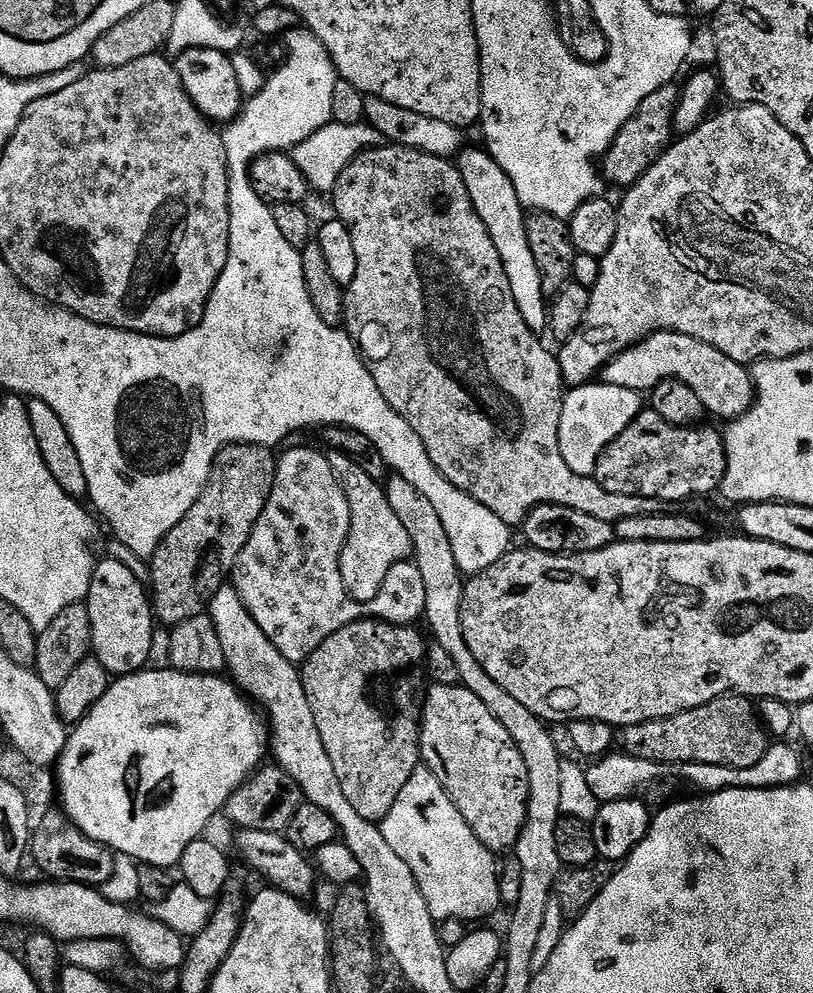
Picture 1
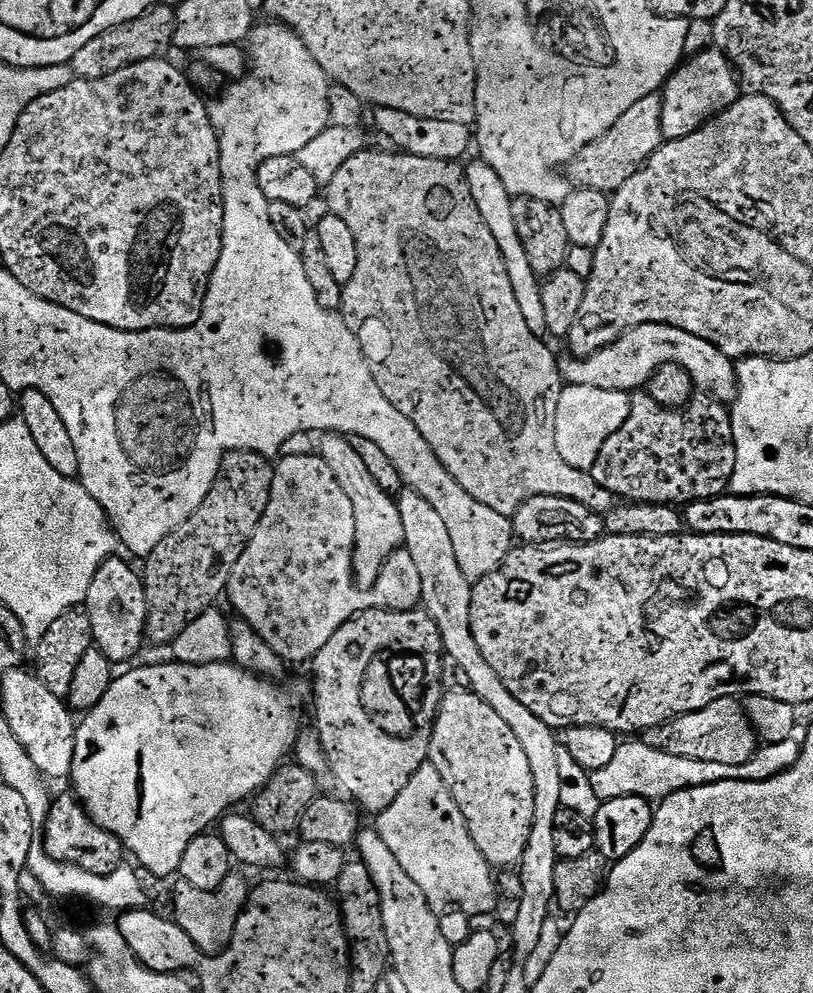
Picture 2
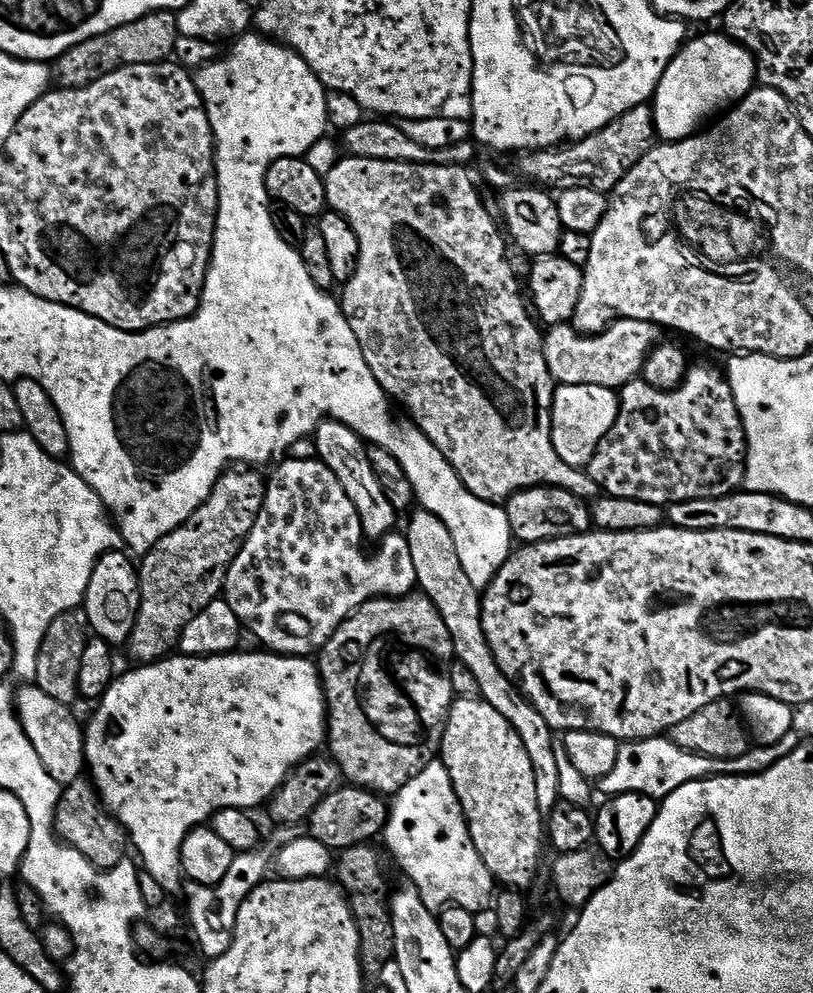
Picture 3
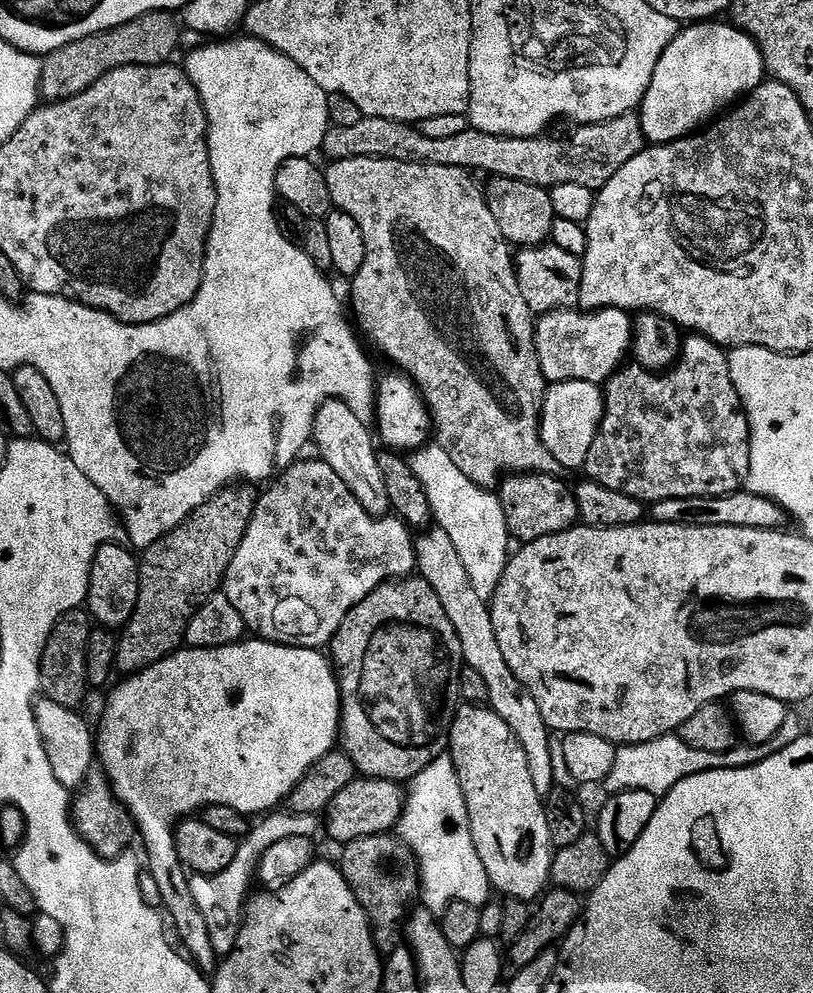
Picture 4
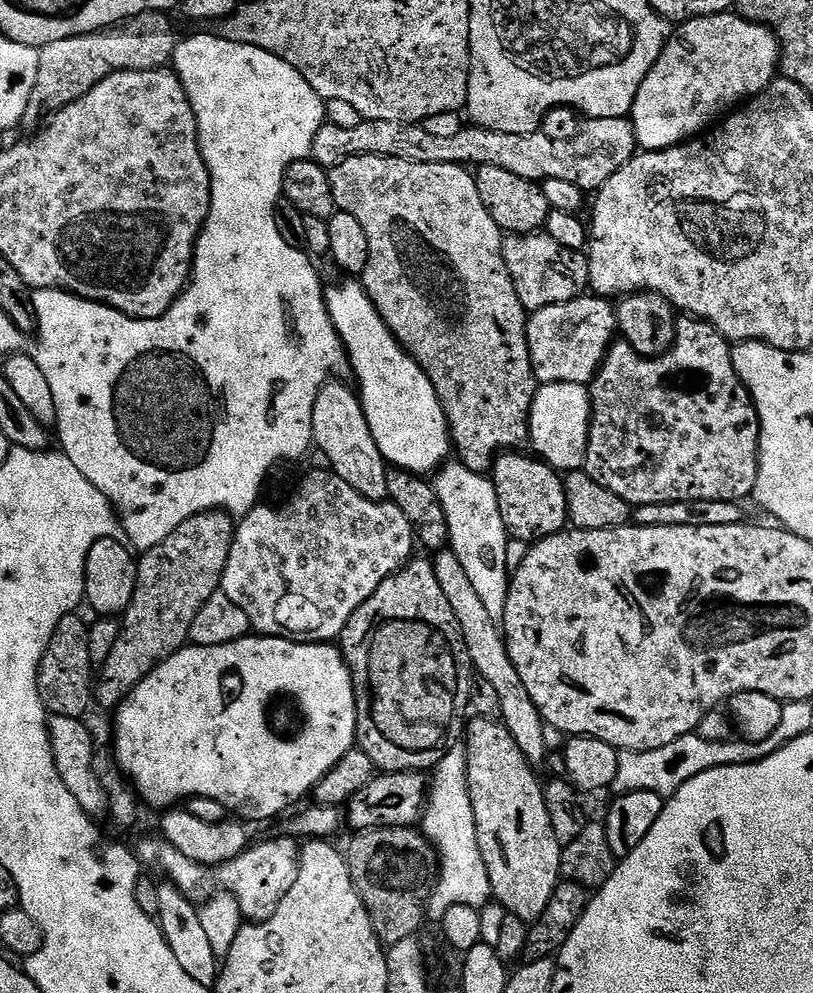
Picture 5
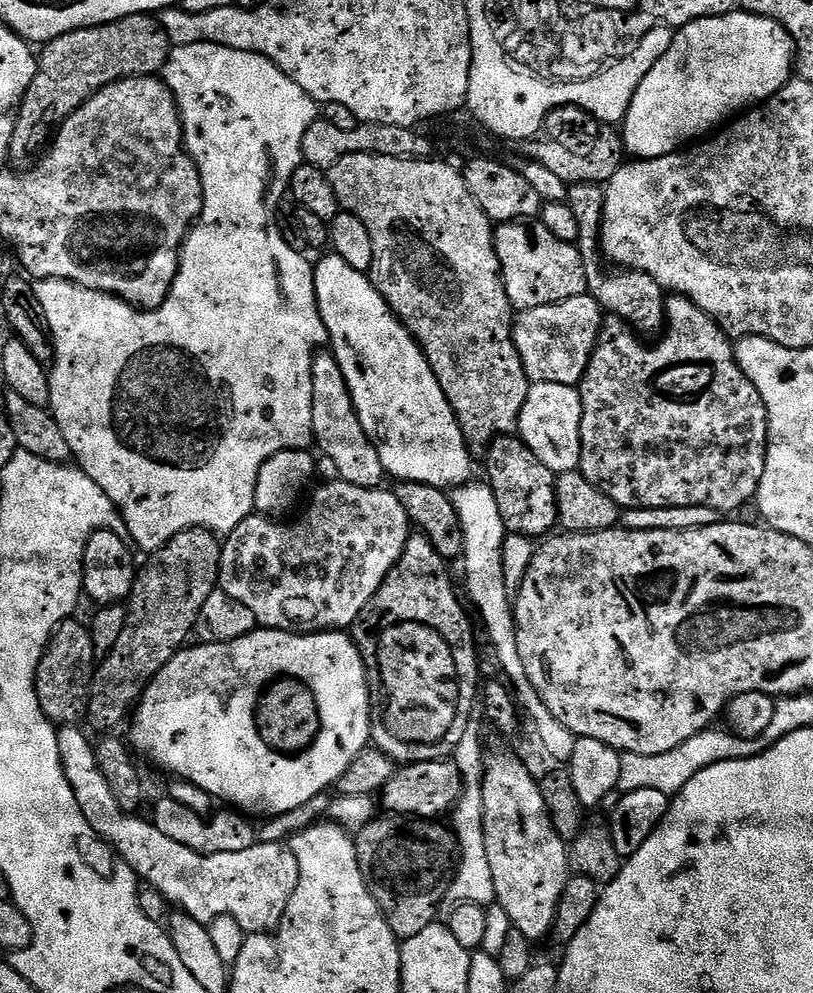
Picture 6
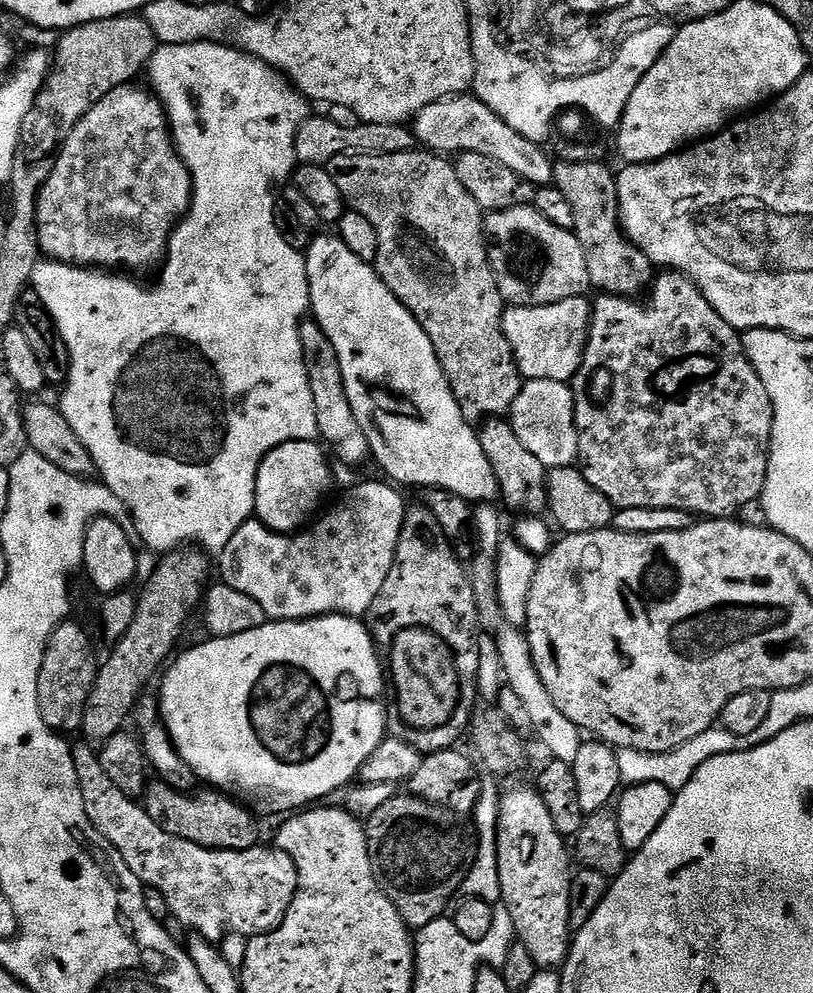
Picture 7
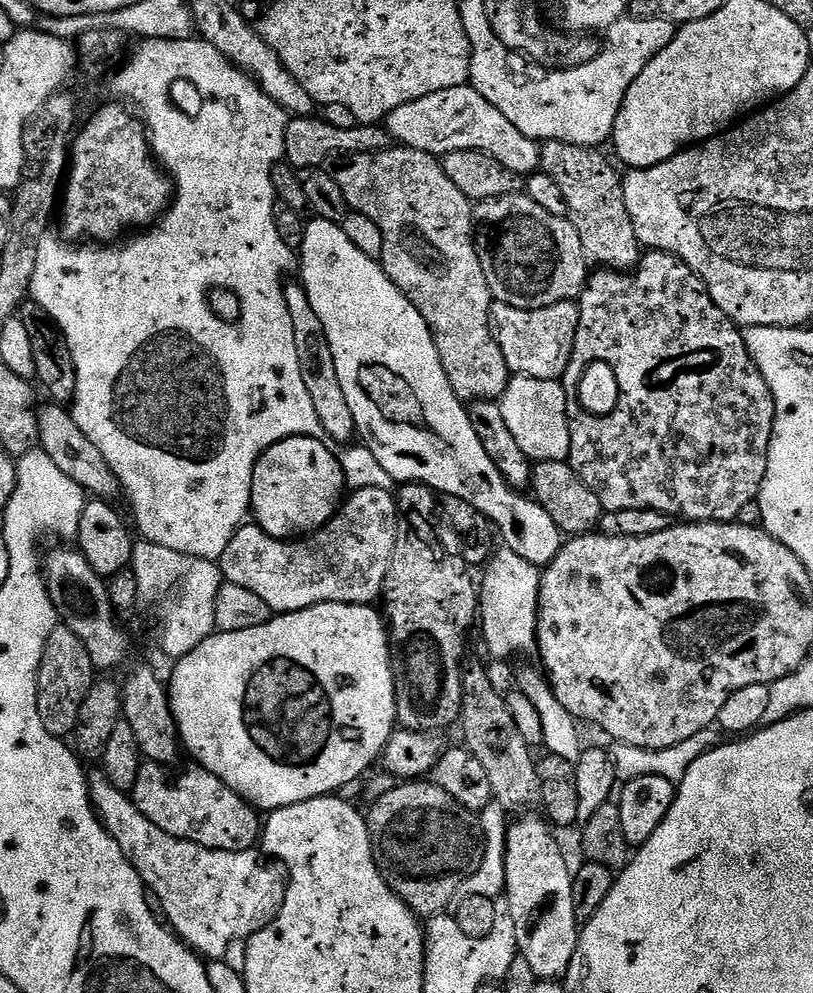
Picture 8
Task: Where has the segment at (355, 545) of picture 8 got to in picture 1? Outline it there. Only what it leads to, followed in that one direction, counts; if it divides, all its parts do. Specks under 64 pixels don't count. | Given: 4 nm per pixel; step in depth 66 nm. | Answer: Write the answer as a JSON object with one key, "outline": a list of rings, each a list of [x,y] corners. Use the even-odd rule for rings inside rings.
{"outline":[[[312,446],[290,450],[281,455],[276,462],[274,490],[266,502],[266,510],[258,518],[238,562],[232,567],[231,587],[242,598],[246,610],[262,626],[262,634],[278,646],[278,650],[291,663],[303,665],[305,660],[338,630],[355,620],[375,618],[387,624],[412,626],[424,614],[426,606],[426,586],[422,583],[422,570],[414,562],[396,564],[390,574],[386,574],[384,585],[379,596],[363,602],[355,600],[344,588],[340,559],[344,543],[350,530],[350,506],[342,490],[340,480],[334,474],[327,455],[322,451],[315,452]]]}

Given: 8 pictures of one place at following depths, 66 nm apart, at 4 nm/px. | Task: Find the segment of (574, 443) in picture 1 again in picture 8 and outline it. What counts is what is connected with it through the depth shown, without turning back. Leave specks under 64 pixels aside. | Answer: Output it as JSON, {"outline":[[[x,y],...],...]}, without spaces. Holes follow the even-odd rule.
{"outline":[[[513,375],[498,403],[502,418],[506,418],[506,426],[510,426],[510,434],[514,434],[514,442],[522,446],[529,460],[567,461],[570,454],[570,426],[566,394],[560,380],[539,380]]]}

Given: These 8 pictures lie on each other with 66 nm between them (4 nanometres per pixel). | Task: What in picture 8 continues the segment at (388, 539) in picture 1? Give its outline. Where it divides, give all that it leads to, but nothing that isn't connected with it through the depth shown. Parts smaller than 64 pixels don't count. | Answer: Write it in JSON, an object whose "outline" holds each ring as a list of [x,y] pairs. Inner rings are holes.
{"outline":[[[285,283],[284,297],[290,310],[290,322],[294,326],[294,346],[298,346],[298,366],[302,366],[302,382],[306,382],[310,402],[314,402],[314,411],[318,413],[323,435],[329,441],[351,441],[351,436],[357,435],[354,413],[350,411],[350,406],[346,402],[346,394],[342,394],[342,382],[338,382],[338,370],[334,366],[334,354],[330,350],[326,330],[318,319],[318,314],[314,314],[314,306],[310,306],[310,298],[303,283],[295,283]]]}

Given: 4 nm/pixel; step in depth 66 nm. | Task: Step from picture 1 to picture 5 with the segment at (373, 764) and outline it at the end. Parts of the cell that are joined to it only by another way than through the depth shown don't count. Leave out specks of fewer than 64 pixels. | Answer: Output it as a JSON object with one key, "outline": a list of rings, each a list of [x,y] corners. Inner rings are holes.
{"outline":[[[413,558],[403,568],[396,571],[396,575],[386,578],[386,582],[382,582],[382,586],[378,586],[378,590],[374,590],[374,594],[370,594],[370,598],[366,598],[366,602],[362,602],[358,610],[354,610],[350,622],[346,622],[338,638],[338,647],[344,653],[344,661],[347,662],[352,672],[352,681],[356,691],[356,743],[365,754],[369,755],[370,762],[374,762],[377,770],[384,774],[390,772],[427,773],[442,762],[444,755],[453,746],[461,743],[466,732],[466,721],[470,716],[474,669],[470,654],[466,650],[466,638],[462,634],[462,626],[458,626],[458,618],[454,618],[454,610],[450,607],[445,591],[442,590],[442,586],[438,586],[438,578],[434,574],[431,559]]]}

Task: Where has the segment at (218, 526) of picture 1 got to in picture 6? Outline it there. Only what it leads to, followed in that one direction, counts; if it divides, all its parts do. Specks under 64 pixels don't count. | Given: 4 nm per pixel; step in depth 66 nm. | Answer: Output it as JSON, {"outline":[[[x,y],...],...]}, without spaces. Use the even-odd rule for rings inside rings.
{"outline":[[[188,528],[151,553],[145,564],[143,561],[126,601],[128,617],[122,635],[114,650],[107,652],[96,665],[87,715],[94,727],[116,730],[124,719],[127,721],[144,689],[166,662],[189,643],[188,635],[193,635],[206,598],[217,591],[221,558],[222,540],[217,533],[209,528]]]}

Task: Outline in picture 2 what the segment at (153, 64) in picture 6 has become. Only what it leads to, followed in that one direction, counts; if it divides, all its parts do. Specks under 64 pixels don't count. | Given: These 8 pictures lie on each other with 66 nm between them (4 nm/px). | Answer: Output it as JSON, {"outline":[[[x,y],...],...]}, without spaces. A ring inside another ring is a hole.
{"outline":[[[158,2],[150,10],[146,10],[138,18],[104,32],[91,40],[70,61],[73,73],[82,80],[97,80],[110,74],[118,74],[118,70],[126,70],[126,66],[134,66],[138,62],[159,60],[169,55],[168,50],[175,42],[176,8],[173,5]]]}

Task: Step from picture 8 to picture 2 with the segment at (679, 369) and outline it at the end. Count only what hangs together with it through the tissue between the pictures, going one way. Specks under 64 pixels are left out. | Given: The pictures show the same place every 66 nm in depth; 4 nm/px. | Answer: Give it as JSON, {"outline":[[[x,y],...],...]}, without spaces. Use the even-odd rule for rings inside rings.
{"outline":[[[646,394],[633,395],[631,401],[630,414],[626,418],[626,422],[622,422],[622,430],[614,430],[614,434],[610,434],[610,438],[606,438],[606,446],[602,446],[592,467],[591,474],[594,482],[598,482],[598,486],[606,486],[606,490],[610,490],[610,494],[614,494],[624,502],[671,504],[673,506],[687,506],[696,500],[713,500],[716,496],[723,496],[728,492],[728,483],[736,469],[736,447],[734,446],[734,430],[732,429],[732,414],[729,405],[722,404],[707,394],[693,395],[692,401],[682,408],[667,408],[654,402],[654,398],[650,398]]]}

